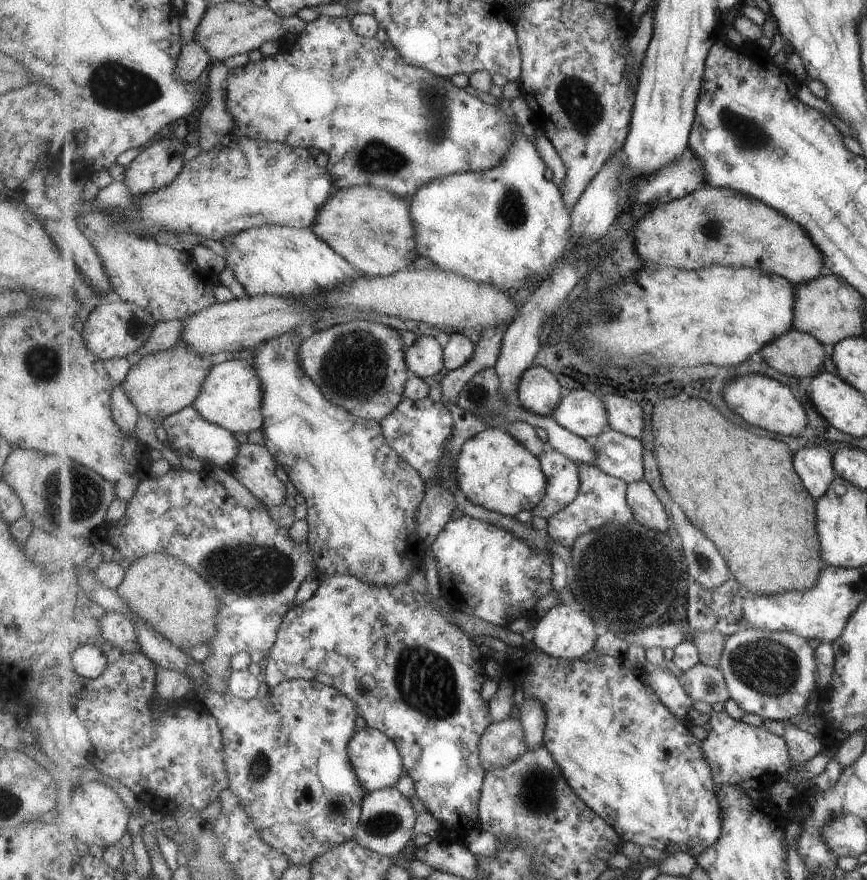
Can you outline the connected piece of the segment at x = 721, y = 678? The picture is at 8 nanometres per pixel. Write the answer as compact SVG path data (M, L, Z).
M699 663L683 672L679 679L694 701L705 701L711 705L732 698L726 676L720 668Z

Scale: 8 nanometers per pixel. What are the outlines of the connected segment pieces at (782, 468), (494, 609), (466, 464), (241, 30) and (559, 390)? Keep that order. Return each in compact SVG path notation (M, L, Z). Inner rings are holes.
M667 398L661 400L659 406L653 412L653 454L658 462L661 473L661 480L671 496L671 500L676 502L683 510L687 518L691 518L691 522L701 528L701 530L717 545L720 553L728 561L733 578L739 581L741 586L749 589L755 594L761 595L777 595L778 593L786 593L787 591L808 591L816 586L819 582L821 571L826 569L830 564L824 561L822 557L822 546L820 541L820 532L817 528L818 516L816 514L818 500L813 498L812 494L807 492L807 488L803 486L803 480L799 478L795 464L793 464L793 456L791 448L775 438L759 438L755 434L751 434L745 428L733 426L731 422L727 422L727 418L709 402L705 400L679 400L679 398Z
M463 515L450 520L439 533L431 550L435 556L441 596L455 610L465 612L491 622L491 624L507 627L517 617L533 615L535 604L553 592L553 556L541 553L528 542L521 540L510 530L505 530L491 523Z
M489 427L463 446L456 466L460 489L475 504L490 511L514 517L523 510L533 511L547 494L548 476L540 458L512 434L499 427Z
M225 1L224 3L207 7L202 19L196 26L193 40L200 42L208 50L214 62L218 62L227 60L229 56L235 56L235 54L258 49L263 42L268 40L281 43L290 34L296 36L302 33L308 27L308 24L305 20L301 20L299 16L281 16L281 14L273 12L269 7L242 5Z
M533 366L523 375L517 396L519 404L528 411L549 417L560 406L566 392L548 368Z

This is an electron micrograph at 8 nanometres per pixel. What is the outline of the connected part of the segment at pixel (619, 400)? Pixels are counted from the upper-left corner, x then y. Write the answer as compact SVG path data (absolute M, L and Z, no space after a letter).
M605 396L602 399L608 408L610 426L613 430L636 439L645 436L645 414L639 402L633 402L625 396Z

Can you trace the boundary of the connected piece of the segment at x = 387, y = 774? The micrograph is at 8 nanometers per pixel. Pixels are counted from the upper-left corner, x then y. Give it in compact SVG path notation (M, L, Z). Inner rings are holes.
M366 726L364 729L355 731L348 751L359 780L369 793L382 788L395 787L398 780L406 774L400 748L382 730Z

